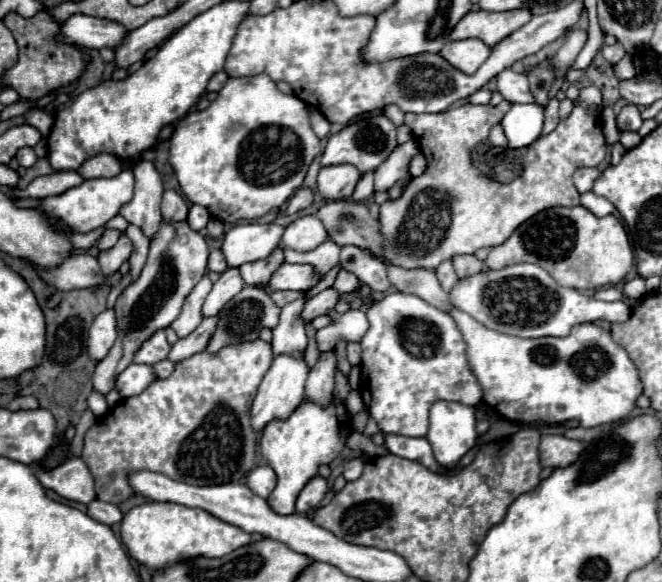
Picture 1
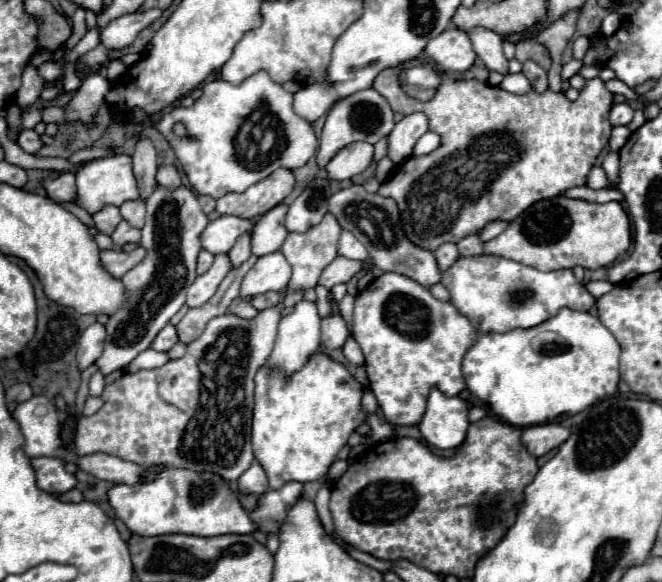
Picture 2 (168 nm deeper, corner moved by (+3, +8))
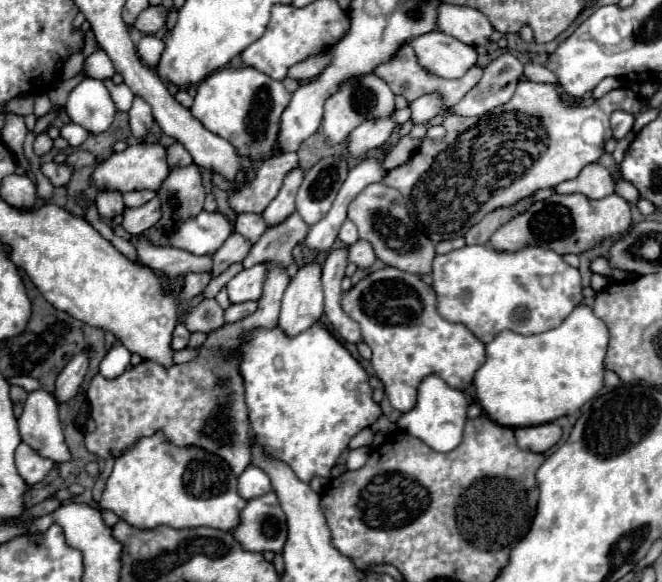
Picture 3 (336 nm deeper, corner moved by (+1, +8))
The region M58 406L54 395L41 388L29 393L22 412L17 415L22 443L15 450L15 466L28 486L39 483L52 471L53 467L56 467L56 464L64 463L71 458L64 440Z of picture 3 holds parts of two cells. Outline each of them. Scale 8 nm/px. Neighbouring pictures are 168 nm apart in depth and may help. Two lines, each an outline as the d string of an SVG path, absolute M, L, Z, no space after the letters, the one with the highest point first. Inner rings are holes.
M41 388L29 393L22 412L17 415L22 442L56 464L71 458L64 440L58 406L54 395Z
M24 442L18 445L14 458L17 471L28 486L42 481L56 467L55 461L41 456Z

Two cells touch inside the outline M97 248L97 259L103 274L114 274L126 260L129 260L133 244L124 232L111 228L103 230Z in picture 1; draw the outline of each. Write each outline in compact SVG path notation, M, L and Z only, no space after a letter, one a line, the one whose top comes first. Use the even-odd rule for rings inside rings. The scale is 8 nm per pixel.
M112 228L103 230L103 234L101 237L99 237L99 241L97 242L99 252L111 249L111 247L118 242L118 239L122 233L122 231Z
M123 232L118 242L111 249L101 251L97 256L99 267L102 268L103 274L114 274L118 271L121 265L126 260L129 260L132 250L133 244Z

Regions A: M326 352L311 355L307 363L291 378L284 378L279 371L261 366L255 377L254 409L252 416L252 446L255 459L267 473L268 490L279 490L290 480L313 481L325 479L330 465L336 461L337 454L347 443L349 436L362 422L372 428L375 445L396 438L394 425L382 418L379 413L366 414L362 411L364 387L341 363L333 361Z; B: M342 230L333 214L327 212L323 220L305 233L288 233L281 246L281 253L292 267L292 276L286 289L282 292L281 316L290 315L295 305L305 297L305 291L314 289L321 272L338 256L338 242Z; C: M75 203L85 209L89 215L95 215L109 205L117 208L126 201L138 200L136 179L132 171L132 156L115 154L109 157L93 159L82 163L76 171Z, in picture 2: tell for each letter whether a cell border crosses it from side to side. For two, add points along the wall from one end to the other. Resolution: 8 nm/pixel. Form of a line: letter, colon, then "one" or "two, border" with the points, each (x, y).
A: one
B: one
C: one

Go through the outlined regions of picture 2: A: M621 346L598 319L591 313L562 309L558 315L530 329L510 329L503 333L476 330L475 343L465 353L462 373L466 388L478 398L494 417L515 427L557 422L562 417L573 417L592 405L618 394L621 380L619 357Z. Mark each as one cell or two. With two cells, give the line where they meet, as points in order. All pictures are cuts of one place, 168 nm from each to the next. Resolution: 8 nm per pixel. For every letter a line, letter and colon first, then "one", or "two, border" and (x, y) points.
A: one

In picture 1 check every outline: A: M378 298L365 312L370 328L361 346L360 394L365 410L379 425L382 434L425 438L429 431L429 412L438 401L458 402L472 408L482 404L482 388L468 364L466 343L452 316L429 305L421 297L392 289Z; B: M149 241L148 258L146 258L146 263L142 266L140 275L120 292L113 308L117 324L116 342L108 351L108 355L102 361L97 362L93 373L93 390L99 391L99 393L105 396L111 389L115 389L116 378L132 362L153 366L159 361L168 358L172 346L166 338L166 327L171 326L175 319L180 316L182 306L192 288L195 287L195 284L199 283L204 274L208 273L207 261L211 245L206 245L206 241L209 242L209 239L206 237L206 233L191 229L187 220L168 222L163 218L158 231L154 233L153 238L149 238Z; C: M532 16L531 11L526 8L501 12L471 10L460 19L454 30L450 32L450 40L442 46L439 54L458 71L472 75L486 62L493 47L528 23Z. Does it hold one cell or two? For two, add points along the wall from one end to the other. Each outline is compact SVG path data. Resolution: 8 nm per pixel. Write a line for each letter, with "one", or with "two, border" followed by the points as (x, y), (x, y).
A: one
B: two, border (164, 330), (156, 330), (137, 349), (132, 357), (133, 361)
C: two, border (450, 40), (475, 37), (491, 48)

